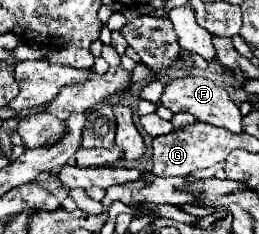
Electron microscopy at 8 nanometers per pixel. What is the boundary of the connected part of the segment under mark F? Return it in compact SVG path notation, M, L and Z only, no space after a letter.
M213 63L205 70L196 70L196 74L192 73L187 78L179 78L173 80L165 86L165 94L161 98L161 104L165 108L169 108L171 112L189 112L193 114L197 120L213 124L213 126L221 126L229 132L243 132L243 124L241 124L241 114L239 108L231 102L231 98L225 92L225 82L233 80L232 77L227 77L221 73L219 68Z

